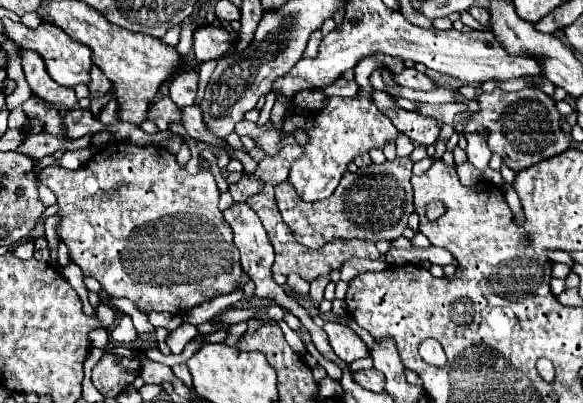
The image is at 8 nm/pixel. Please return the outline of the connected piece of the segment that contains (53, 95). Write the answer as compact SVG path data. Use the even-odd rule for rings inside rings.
M22 50L20 52L20 60L22 60L22 70L24 76L32 88L32 94L36 94L42 100L48 100L52 104L64 104L68 110L76 106L78 98L74 94L72 88L64 88L60 84L54 84L54 80L50 80L46 66L42 62L42 56L38 56L38 52L32 50Z

